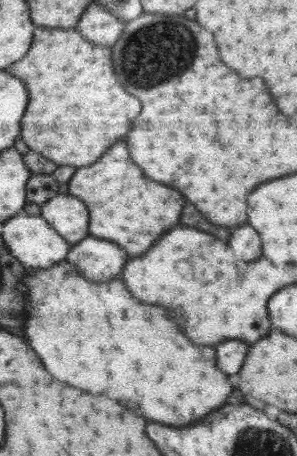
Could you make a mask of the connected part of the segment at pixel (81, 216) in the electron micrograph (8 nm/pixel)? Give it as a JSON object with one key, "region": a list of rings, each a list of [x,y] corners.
{"region":[[[57,195],[41,206],[41,216],[71,246],[81,242],[89,234],[87,205],[75,196]]]}

